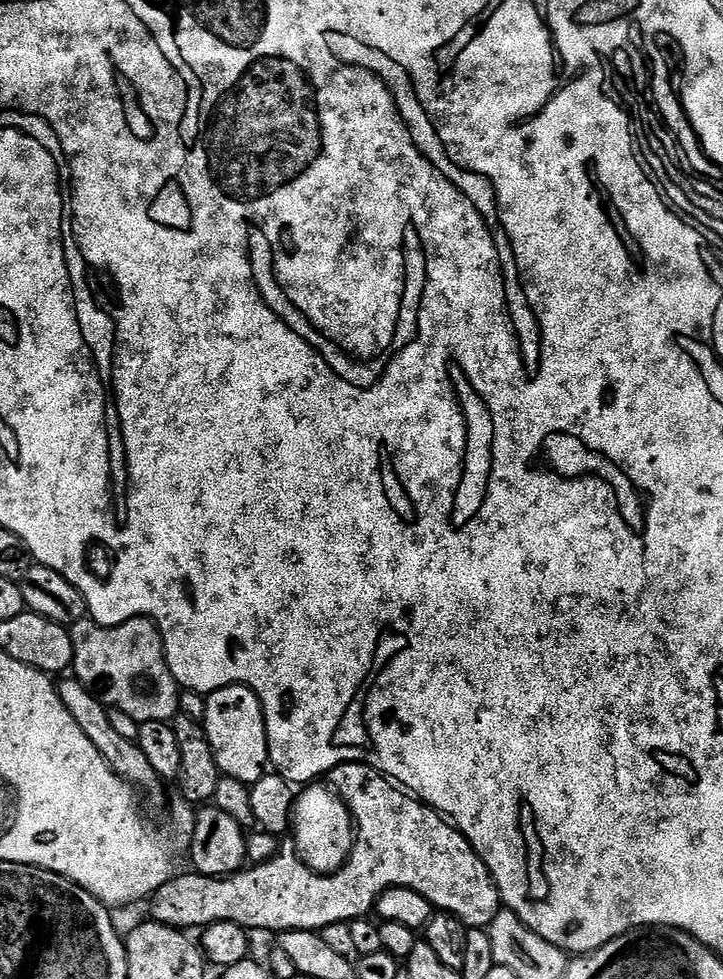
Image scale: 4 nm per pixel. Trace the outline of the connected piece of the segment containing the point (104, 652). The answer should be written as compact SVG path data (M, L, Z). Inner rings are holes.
M135 616L132 620L107 628L106 625L98 624L91 618L85 618L71 625L70 631L74 642L71 671L74 673L75 679L92 689L109 709L124 712L140 724L162 722L163 720L175 721L180 710L182 689L177 684L168 665L160 629L151 620Z

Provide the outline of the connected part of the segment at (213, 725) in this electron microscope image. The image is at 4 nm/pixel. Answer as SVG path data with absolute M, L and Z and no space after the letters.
M228 684L225 688L207 693L203 706L204 733L220 768L220 775L238 778L238 782L249 786L258 783L269 771L270 761L264 707L260 705L256 693L246 684Z

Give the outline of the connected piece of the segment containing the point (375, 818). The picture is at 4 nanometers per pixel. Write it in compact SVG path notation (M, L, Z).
M339 764L330 773L331 787L342 797L351 813L355 828L355 843L348 860L331 875L312 872L291 847L281 847L274 858L261 864L245 867L232 876L173 875L153 896L151 919L181 930L203 930L214 922L234 922L249 930L260 932L319 932L331 924L347 924L367 917L375 909L376 900L388 888L408 888L432 903L433 909L449 912L468 928L487 929L500 911L500 892L470 842L453 828L439 812L422 800L401 790L388 777L368 764Z

